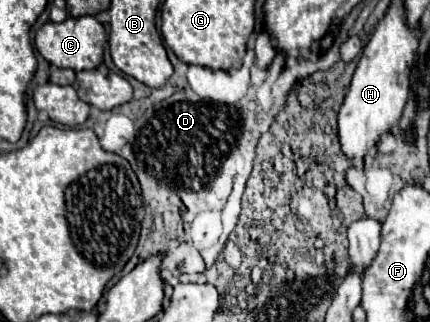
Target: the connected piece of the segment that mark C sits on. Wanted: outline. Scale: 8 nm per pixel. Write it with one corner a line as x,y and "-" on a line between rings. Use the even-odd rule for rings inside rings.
68,17
62,23
44,23
36,33
38,53
54,67
68,67
74,71
94,69
102,63
106,47
106,31
94,17

